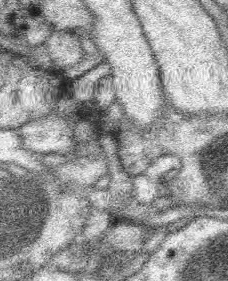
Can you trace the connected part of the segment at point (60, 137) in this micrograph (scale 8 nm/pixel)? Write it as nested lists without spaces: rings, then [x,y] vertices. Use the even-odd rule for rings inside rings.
[[[51,114],[33,122],[27,122],[16,129],[22,147],[38,154],[73,156],[78,137],[73,126],[62,116]]]

